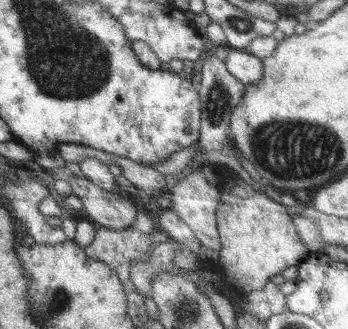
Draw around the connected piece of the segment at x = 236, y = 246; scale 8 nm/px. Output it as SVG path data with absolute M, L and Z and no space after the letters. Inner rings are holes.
M236 176L223 185L221 194L223 194L223 198L216 210L219 235L222 239L222 246L218 251L218 262L226 282L234 290L240 290L244 294L260 290L264 288L266 282L270 282L272 276L282 275L282 272L289 267L297 267L310 256L306 245L296 230L296 226L294 226L294 222L286 214L286 208L284 208L284 205L278 204L278 201L270 200L271 193L262 194L254 190L239 176Z

